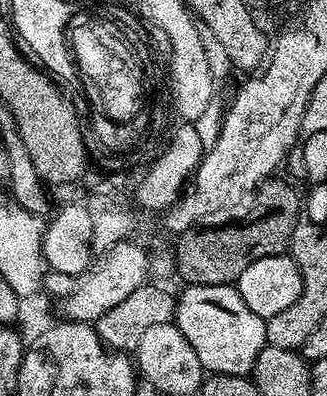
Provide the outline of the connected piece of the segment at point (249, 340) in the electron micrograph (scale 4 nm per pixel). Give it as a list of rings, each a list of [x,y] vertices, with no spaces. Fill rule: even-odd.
[[[233,285],[191,286],[176,298],[174,322],[184,340],[192,344],[200,356],[203,371],[210,374],[249,375],[256,364],[256,356],[266,347],[266,319],[256,316]]]

